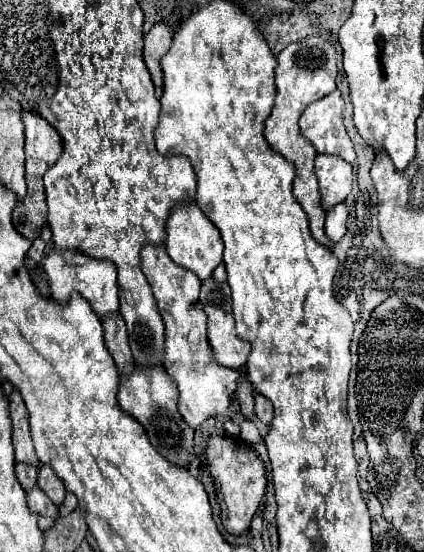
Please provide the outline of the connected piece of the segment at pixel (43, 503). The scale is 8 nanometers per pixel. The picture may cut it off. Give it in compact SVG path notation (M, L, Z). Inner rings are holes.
M33 487L33 491L27 491L27 499L29 499L31 511L57 519L57 505L53 505L53 501L45 495L45 491L41 491L39 487Z

